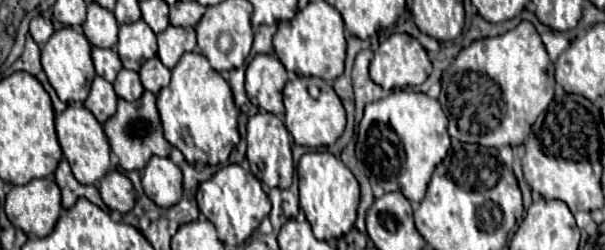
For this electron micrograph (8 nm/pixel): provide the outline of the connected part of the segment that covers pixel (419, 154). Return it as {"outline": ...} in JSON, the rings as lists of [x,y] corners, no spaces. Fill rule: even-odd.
{"outline":[[[395,89],[390,96],[366,106],[360,122],[360,134],[366,134],[366,140],[364,146],[362,140],[356,144],[358,160],[364,162],[366,174],[386,192],[402,192],[410,202],[420,202],[436,164],[442,162],[451,147],[446,124],[448,120],[438,100],[424,92]]]}

